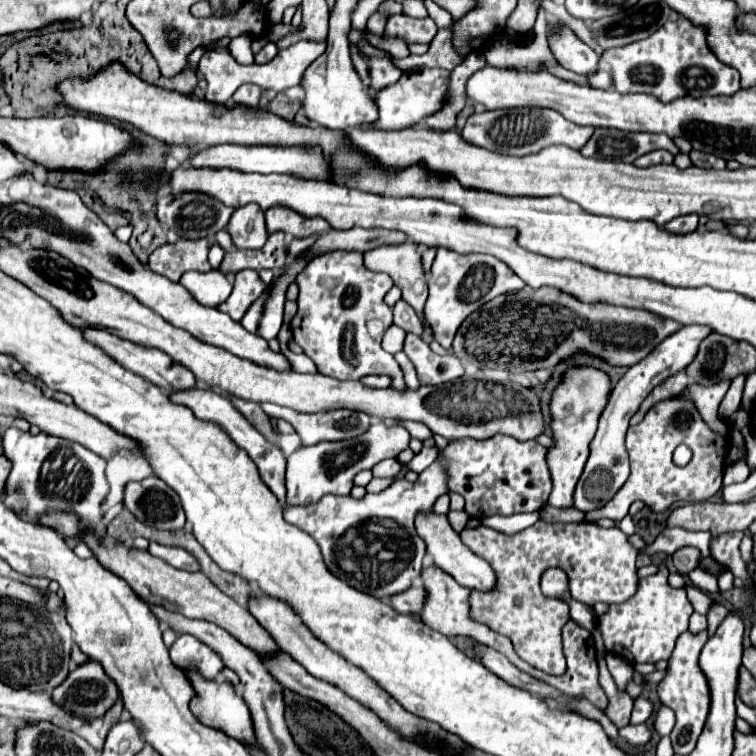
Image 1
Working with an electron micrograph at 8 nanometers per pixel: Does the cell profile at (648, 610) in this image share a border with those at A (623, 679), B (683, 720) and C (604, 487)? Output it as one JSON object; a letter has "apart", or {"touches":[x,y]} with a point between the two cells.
{"A":{"touches":[621,656]},"B":{"touches":[675,643]},"C":"apart"}

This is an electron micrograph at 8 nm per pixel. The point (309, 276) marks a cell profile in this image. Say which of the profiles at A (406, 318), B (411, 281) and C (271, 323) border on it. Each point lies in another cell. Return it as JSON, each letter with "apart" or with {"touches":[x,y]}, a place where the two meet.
{"A":{"touches":[392,315]},"B":{"touches":[377,271]},"C":{"touches":[301,271]}}

